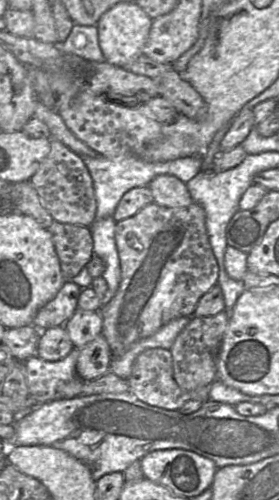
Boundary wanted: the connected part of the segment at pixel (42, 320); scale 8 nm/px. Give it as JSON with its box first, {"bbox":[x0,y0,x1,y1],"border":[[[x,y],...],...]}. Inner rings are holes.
{"bbox":[32,280,83,330],"border":[[[66,280],[57,295],[35,315],[32,326],[38,330],[64,326],[78,310],[78,298],[83,288]]]}

